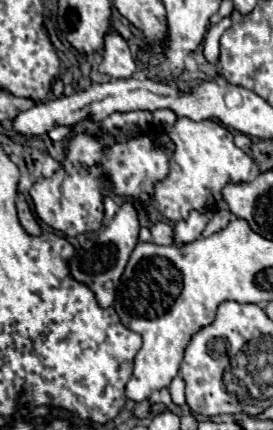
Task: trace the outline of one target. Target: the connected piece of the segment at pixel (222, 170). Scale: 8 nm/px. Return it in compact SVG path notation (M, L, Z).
M178 118L176 124L164 126L160 132L168 134L168 138L174 142L174 154L170 158L168 176L154 186L154 202L158 206L158 212L170 222L184 220L190 210L224 208L224 200L220 196L224 184L244 182L250 178L252 158L234 144L232 132L220 122L194 122L190 118Z

